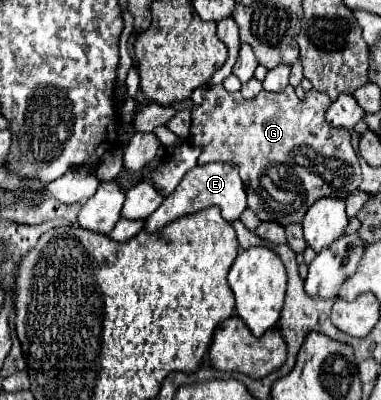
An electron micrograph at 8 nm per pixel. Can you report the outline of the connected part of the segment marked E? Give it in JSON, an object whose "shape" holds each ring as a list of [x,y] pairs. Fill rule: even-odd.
{"shape":[[[214,162],[214,164],[204,164],[204,166],[196,166],[188,172],[188,176],[182,178],[182,182],[176,186],[176,190],[166,196],[160,204],[160,208],[146,218],[144,222],[144,232],[152,234],[158,232],[160,228],[164,228],[168,222],[184,216],[184,214],[194,214],[202,208],[208,206],[218,206],[224,220],[234,222],[240,218],[240,214],[246,210],[246,192],[242,186],[242,180],[238,176],[238,168],[234,164],[224,164],[224,162]]]}

